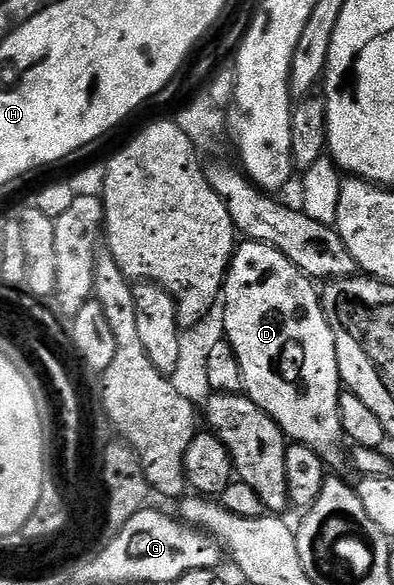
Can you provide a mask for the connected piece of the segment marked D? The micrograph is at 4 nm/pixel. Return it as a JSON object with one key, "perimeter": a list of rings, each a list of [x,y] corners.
{"perimeter":[[[246,240],[235,247],[234,255],[230,258],[220,293],[220,312],[221,308],[222,324],[226,327],[224,340],[232,346],[240,362],[245,395],[256,402],[260,410],[267,412],[293,443],[303,444],[318,453],[327,469],[338,470],[334,468],[342,468],[345,464],[347,467],[348,452],[342,449],[344,433],[338,413],[340,381],[336,346],[324,318],[320,292],[315,281],[305,276],[295,264],[288,262],[288,258],[280,254],[280,250],[267,244],[257,244],[254,240]]]}

